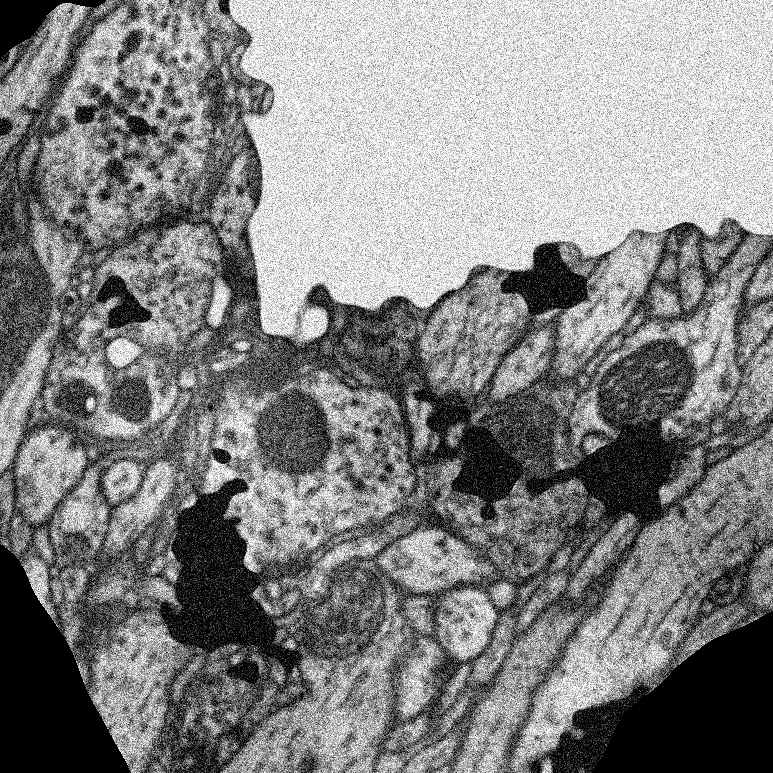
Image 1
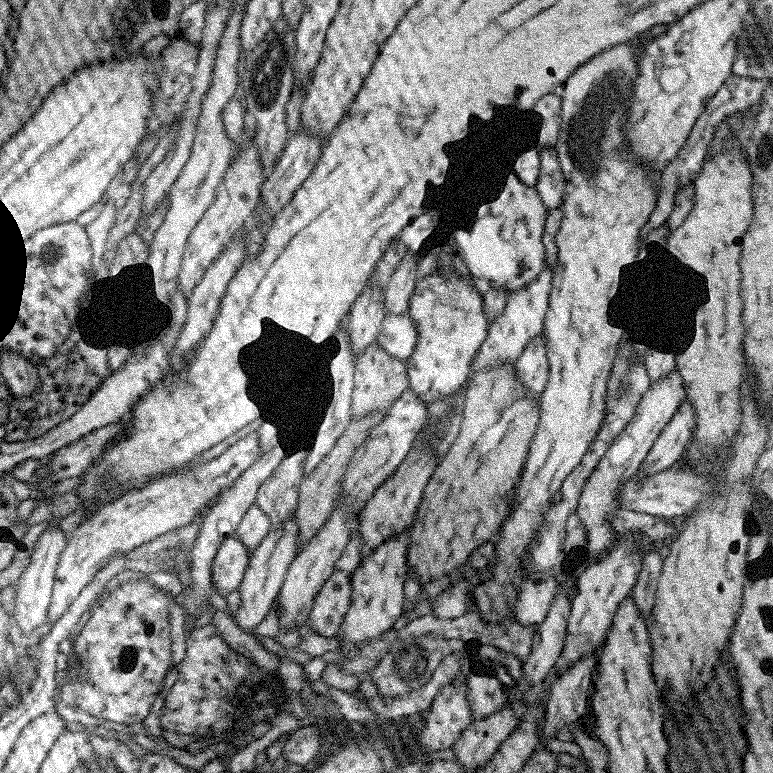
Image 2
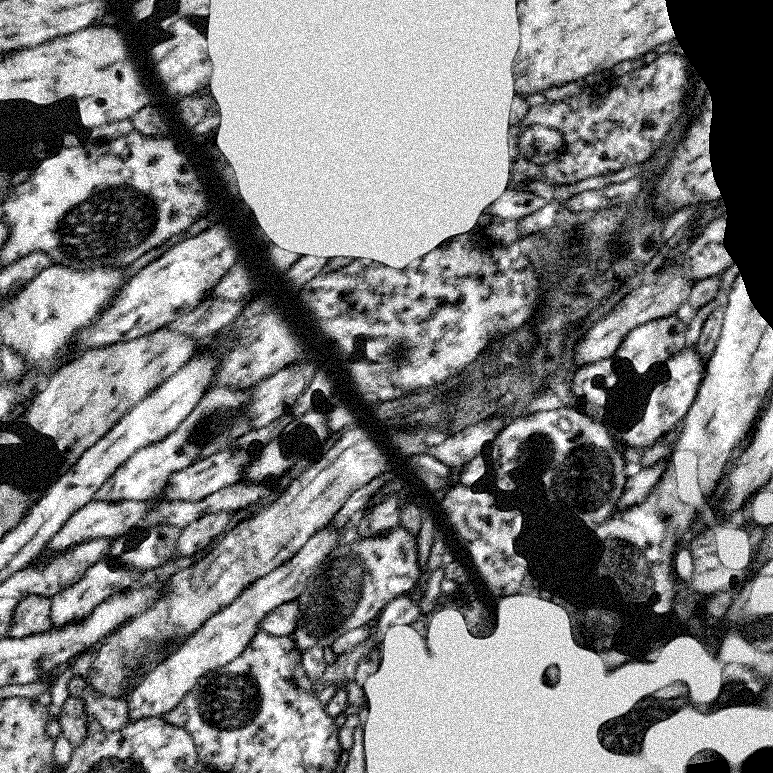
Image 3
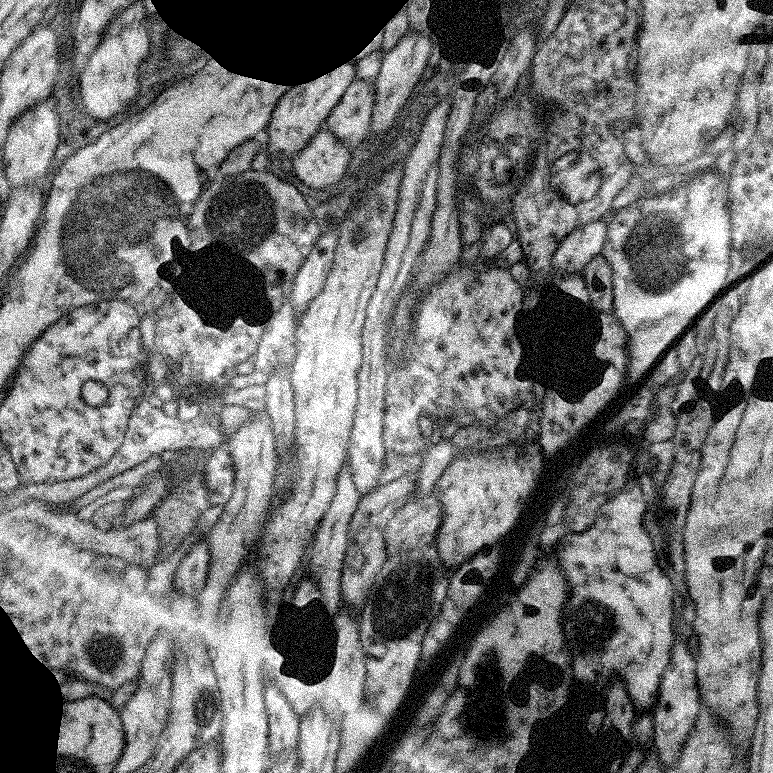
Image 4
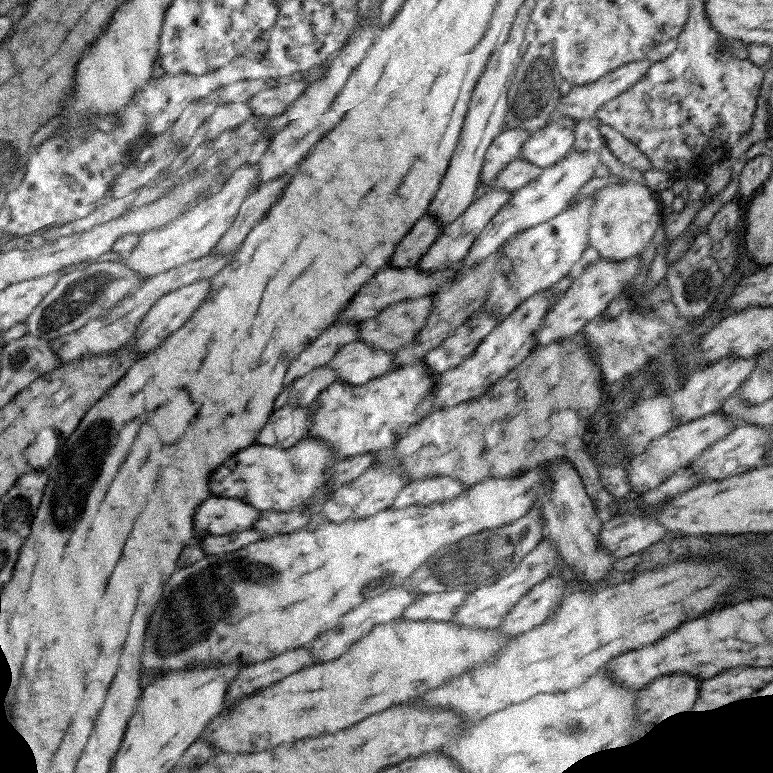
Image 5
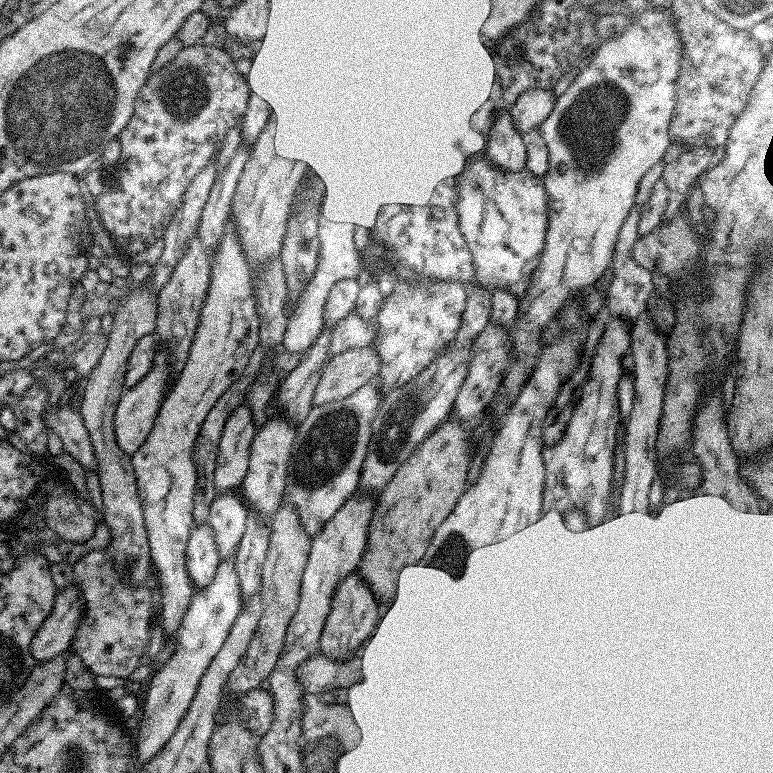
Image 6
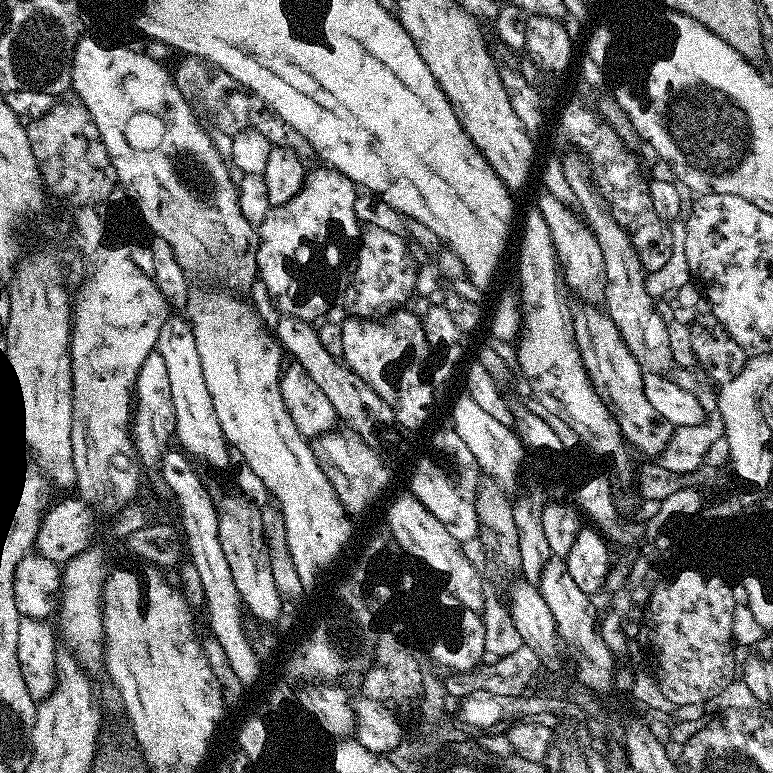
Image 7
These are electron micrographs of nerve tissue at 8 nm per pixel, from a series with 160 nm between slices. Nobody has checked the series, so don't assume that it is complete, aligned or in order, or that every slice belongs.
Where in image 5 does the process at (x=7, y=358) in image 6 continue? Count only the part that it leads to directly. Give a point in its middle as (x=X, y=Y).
(x=217, y=17)

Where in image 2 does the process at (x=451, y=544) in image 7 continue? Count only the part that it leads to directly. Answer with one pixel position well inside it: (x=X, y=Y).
(x=394, y=507)

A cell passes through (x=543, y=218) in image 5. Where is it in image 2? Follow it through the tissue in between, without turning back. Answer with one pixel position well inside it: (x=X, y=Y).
(x=268, y=565)

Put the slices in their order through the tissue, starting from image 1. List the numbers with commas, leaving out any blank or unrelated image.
1, 3, 4, 6, 7, 2, 5

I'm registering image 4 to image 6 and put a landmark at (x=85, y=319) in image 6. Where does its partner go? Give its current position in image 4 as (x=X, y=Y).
(x=150, y=445)

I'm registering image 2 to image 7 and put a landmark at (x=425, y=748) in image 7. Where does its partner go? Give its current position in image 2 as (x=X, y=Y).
(x=390, y=762)

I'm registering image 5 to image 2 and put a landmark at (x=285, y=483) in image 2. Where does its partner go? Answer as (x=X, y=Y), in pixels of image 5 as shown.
(x=500, y=209)

